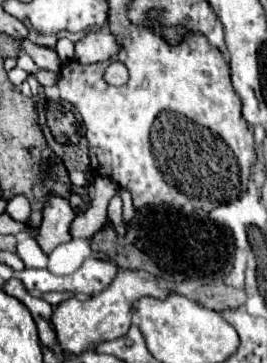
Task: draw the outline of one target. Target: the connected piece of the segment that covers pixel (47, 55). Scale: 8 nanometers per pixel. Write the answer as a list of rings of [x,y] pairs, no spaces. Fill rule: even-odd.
[[[19,39],[19,43],[21,43],[23,51],[25,51],[41,69],[47,69],[47,71],[59,71],[59,69],[61,69],[59,55],[57,55],[53,49],[35,45],[35,43],[31,43],[29,39]]]

